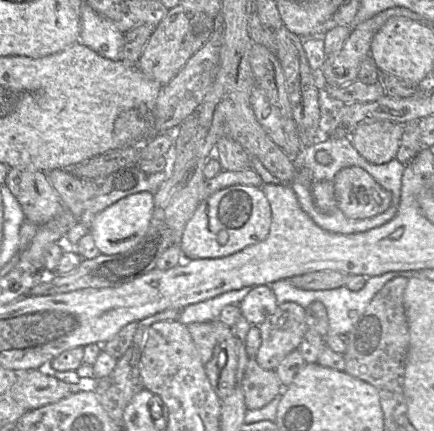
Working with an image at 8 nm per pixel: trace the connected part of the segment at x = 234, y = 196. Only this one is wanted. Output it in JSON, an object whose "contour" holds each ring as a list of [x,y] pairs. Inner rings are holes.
{"contour":[[[238,184],[218,190],[199,203],[186,223],[180,240],[182,259],[220,258],[234,254],[263,241],[269,234],[271,223],[271,207],[262,188]],[[222,230],[228,233],[225,244],[217,240],[217,234]]]}

